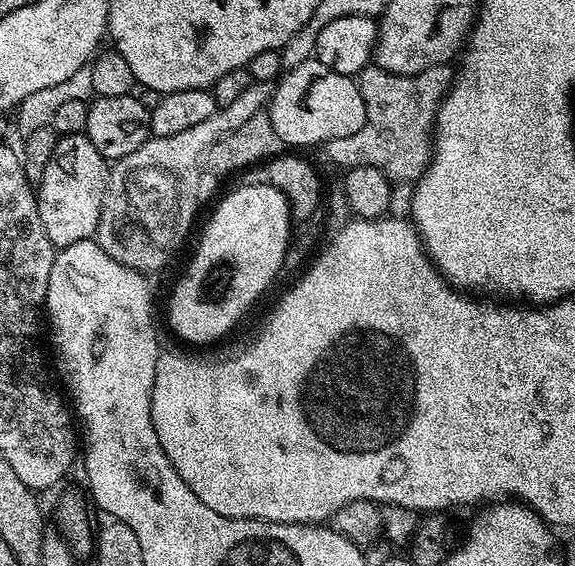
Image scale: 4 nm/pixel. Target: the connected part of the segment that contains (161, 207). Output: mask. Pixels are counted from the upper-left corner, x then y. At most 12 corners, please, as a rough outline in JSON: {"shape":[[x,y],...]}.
{"shape":[[253,83],[109,168],[96,244],[151,275],[192,229],[204,154],[261,112]]}

